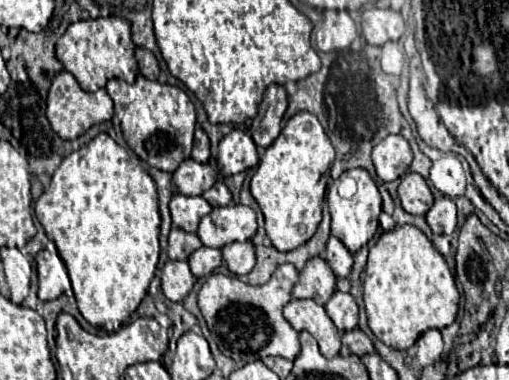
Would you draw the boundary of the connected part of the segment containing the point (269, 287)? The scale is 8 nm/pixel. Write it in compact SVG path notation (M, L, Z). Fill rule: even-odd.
M282 264L276 268L272 278L262 286L250 286L236 276L224 276L224 274L212 274L198 292L198 308L208 324L210 334L216 338L216 344L220 352L236 362L254 362L266 356L284 356L288 360L294 360L300 352L298 332L290 326L290 322L282 316L282 308L292 298L292 286L298 282L298 270L290 264Z

